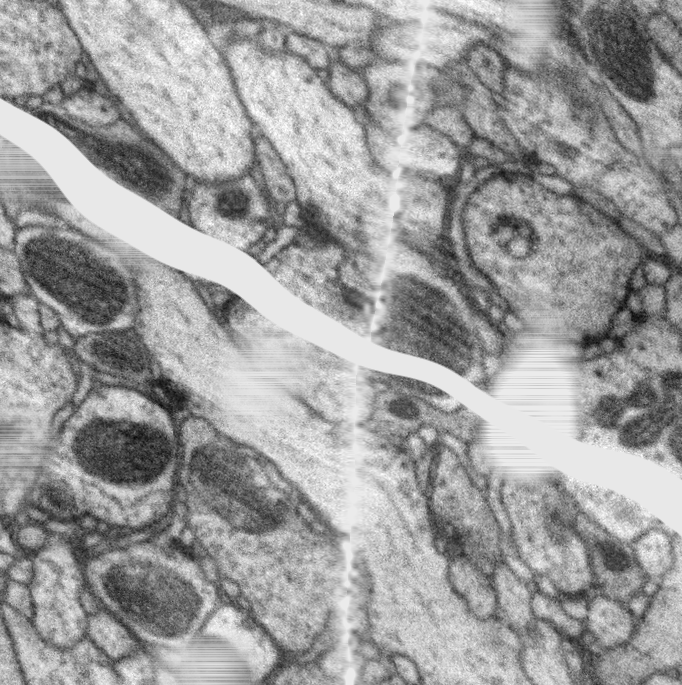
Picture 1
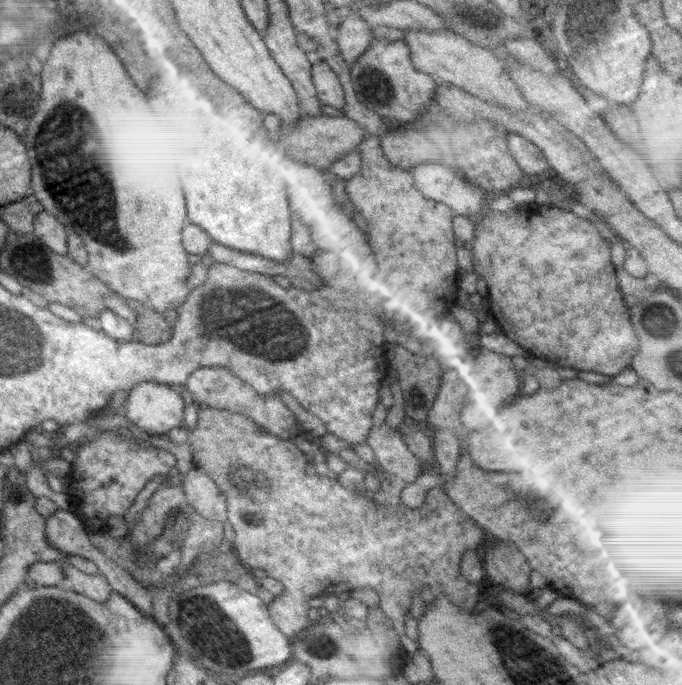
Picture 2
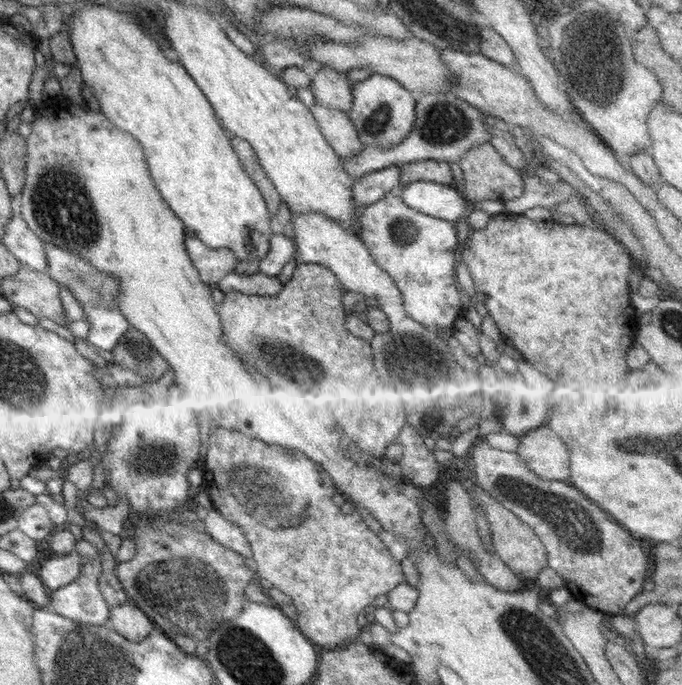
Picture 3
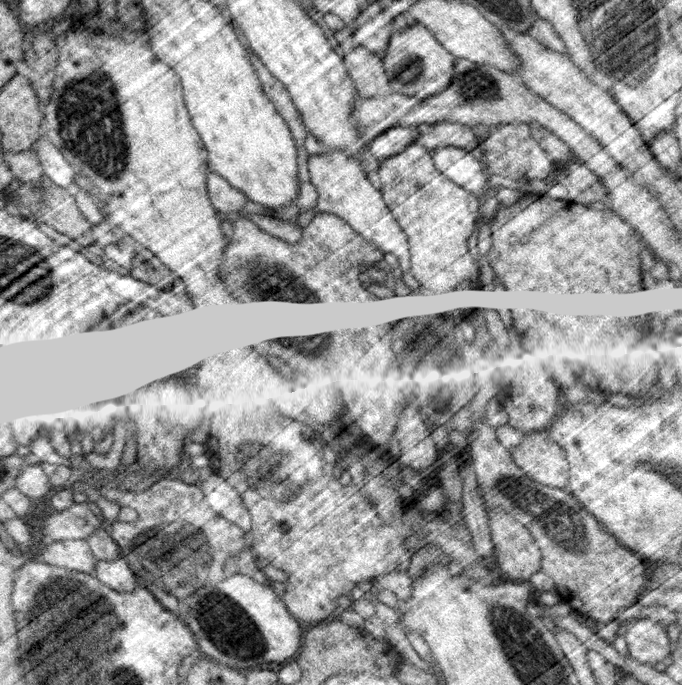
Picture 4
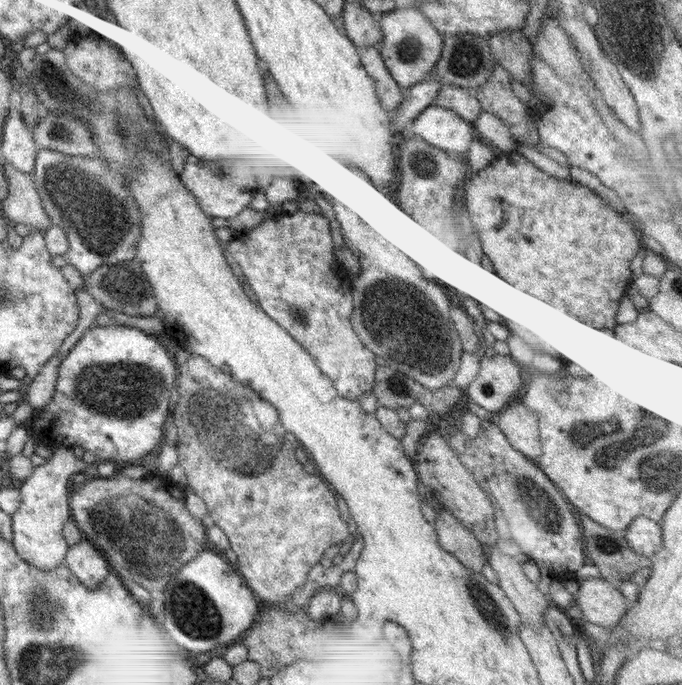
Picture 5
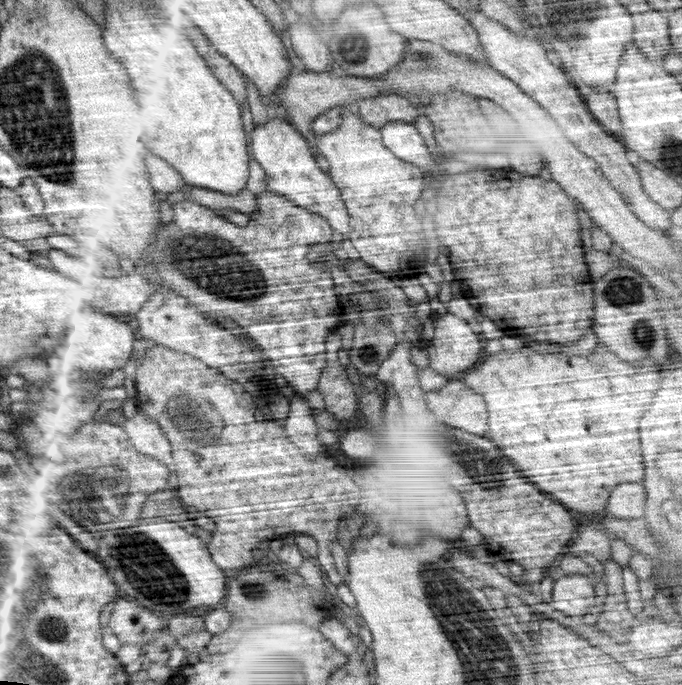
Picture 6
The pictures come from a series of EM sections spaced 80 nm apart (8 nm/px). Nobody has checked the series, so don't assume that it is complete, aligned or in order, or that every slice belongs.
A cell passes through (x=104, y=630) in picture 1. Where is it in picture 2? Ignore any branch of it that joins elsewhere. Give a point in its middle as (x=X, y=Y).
(x=97, y=588)

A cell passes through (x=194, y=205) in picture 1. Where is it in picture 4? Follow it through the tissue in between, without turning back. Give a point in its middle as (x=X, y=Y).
(x=225, y=199)

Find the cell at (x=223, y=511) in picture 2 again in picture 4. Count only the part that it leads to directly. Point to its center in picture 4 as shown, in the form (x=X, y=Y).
(x=218, y=494)

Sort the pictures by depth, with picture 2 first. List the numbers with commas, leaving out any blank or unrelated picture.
2, 6, 4, 3, 5, 1

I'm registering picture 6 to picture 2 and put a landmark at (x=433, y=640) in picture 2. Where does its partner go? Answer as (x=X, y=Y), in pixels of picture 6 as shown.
(x=368, y=590)

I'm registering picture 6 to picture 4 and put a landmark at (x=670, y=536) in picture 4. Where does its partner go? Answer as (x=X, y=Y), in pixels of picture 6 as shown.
(x=595, y=483)

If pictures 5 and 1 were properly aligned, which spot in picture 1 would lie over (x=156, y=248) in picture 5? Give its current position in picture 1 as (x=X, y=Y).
(x=147, y=316)

